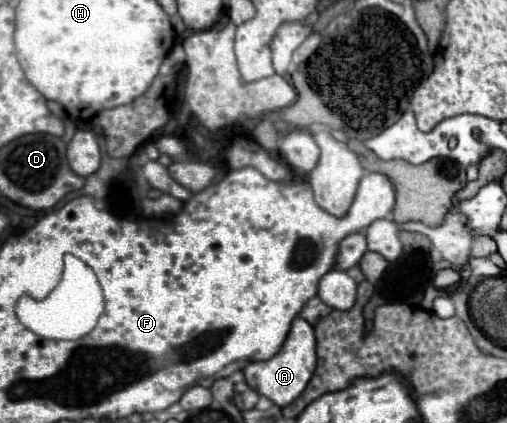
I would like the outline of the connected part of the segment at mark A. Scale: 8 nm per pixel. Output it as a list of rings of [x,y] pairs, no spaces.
[[[294,318],[292,330],[282,346],[282,350],[272,356],[266,362],[250,362],[244,368],[244,376],[250,388],[254,388],[258,394],[270,398],[276,406],[288,406],[294,402],[310,382],[312,374],[316,369],[316,338],[314,328],[304,320],[304,318]]]

